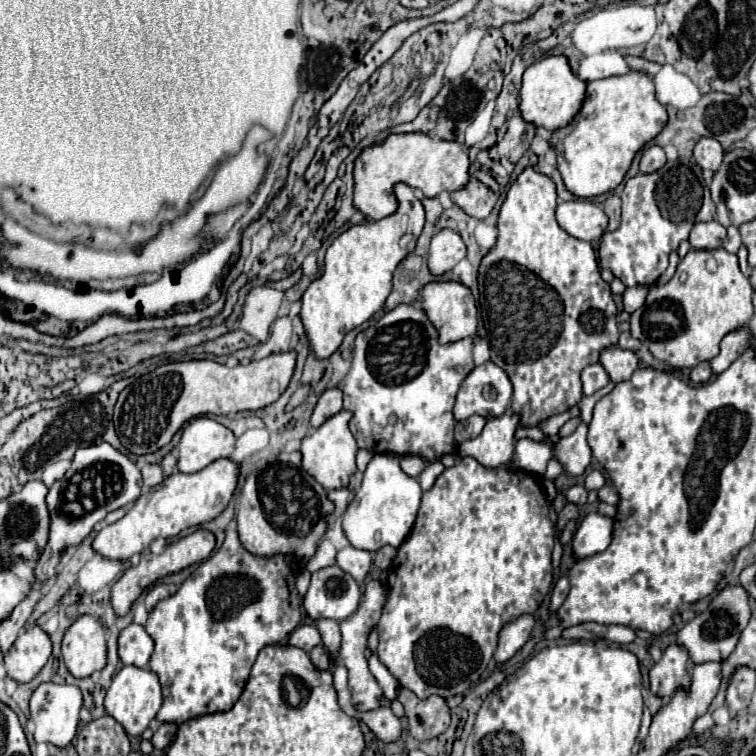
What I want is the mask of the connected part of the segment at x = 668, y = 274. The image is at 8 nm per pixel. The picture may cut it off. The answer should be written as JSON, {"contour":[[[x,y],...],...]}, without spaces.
{"contour":[[[674,251],[669,256],[669,265],[663,275],[660,276],[657,283],[665,284],[667,283],[675,274],[677,266],[680,262],[680,257],[677,251]]]}

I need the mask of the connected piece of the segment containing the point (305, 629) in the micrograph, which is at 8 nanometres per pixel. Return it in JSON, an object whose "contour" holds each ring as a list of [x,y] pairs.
{"contour":[[[301,625],[301,627],[297,627],[297,629],[291,633],[289,643],[309,653],[315,645],[321,643],[321,635],[319,635],[319,631],[317,631],[315,625]]]}

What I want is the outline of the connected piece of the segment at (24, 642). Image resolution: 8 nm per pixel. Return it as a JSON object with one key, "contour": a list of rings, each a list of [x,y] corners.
{"contour":[[[37,625],[23,631],[5,655],[5,671],[17,683],[29,683],[47,663],[51,639]]]}

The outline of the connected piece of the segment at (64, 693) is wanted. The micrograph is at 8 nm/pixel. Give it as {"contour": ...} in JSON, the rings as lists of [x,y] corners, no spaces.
{"contour":[[[41,683],[31,695],[31,721],[35,723],[35,741],[37,743],[53,743],[57,747],[67,747],[79,725],[79,711],[83,707],[83,697],[79,687],[75,685],[57,685],[57,683]]]}

